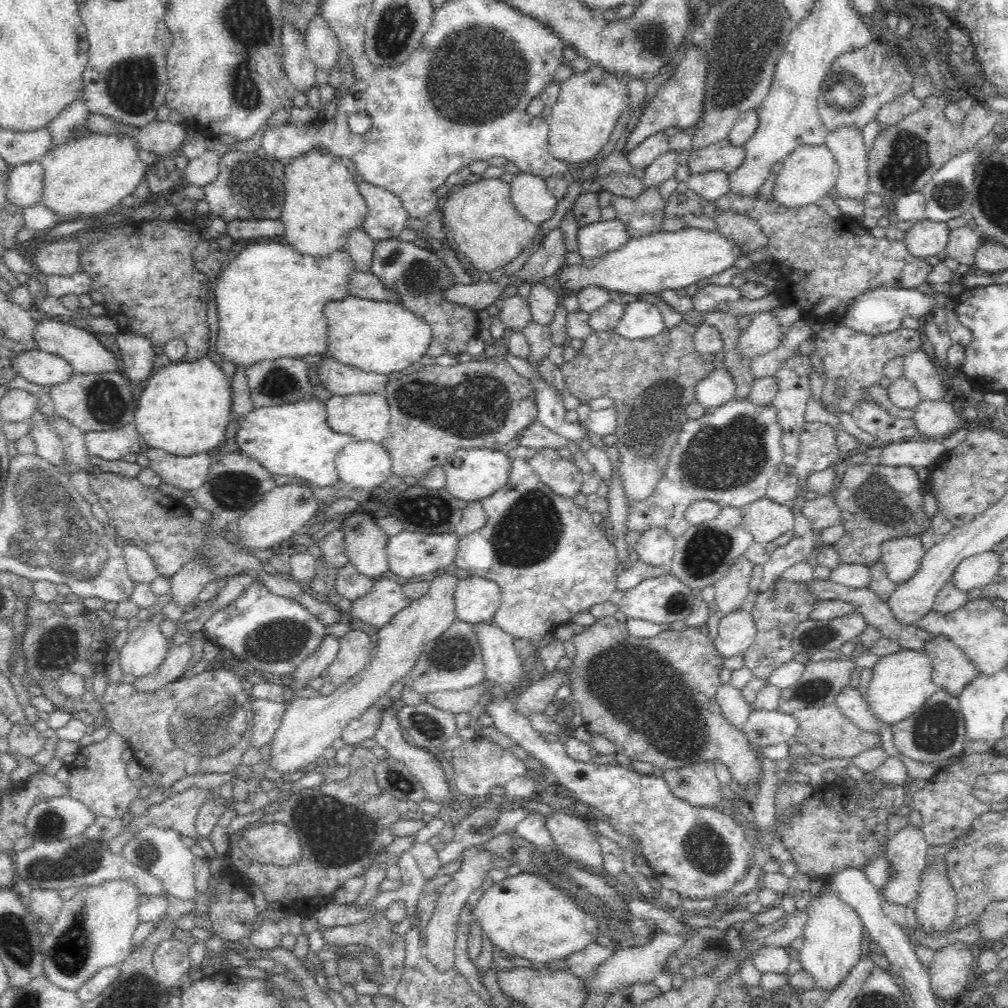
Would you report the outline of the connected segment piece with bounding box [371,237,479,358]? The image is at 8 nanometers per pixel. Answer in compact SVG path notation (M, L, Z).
M399 237L378 241L372 255L372 272L401 300L401 306L416 314L432 330L432 339L427 355L438 358L442 355L458 356L467 353L468 343L479 334L478 314L470 306L454 304L444 299L444 292L458 284L447 264L430 254L424 242L402 241Z

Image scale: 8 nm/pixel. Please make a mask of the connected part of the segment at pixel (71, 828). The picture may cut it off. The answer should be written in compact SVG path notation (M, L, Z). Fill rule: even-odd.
M62 796L36 804L26 818L26 831L34 841L67 839L84 834L95 820L78 800Z

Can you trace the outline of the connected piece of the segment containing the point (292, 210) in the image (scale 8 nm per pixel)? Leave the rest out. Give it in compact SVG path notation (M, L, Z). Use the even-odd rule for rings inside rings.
M315 148L292 159L283 166L283 183L285 201L279 218L285 228L282 241L292 245L298 253L326 258L336 249L348 248L351 231L363 229L366 201L344 161L330 151Z

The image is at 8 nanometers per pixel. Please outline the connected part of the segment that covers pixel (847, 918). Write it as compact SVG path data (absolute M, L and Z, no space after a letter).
M826 886L806 911L807 923L798 959L803 969L814 979L816 988L830 993L863 956L867 934L858 913Z

